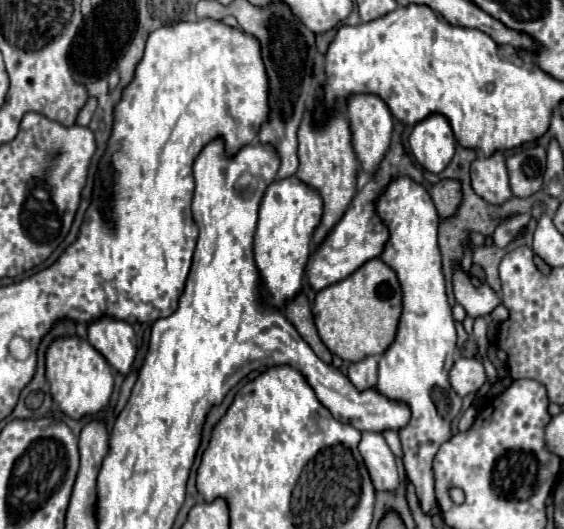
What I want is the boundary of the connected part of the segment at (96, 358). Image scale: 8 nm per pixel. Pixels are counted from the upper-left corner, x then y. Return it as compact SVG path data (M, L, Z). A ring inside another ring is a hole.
M64 336L50 342L46 350L46 380L54 402L70 418L98 414L108 404L114 386L114 374L108 360L80 336Z

